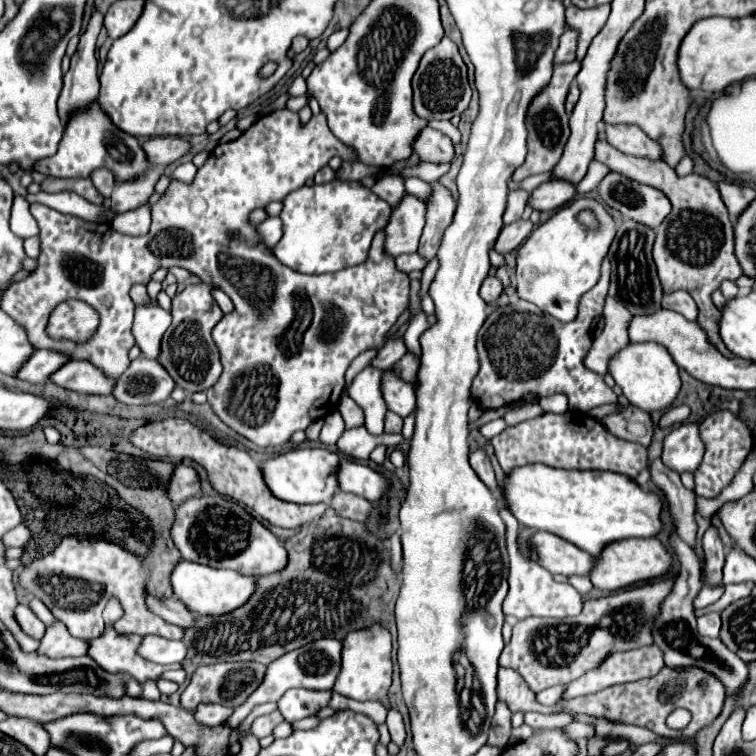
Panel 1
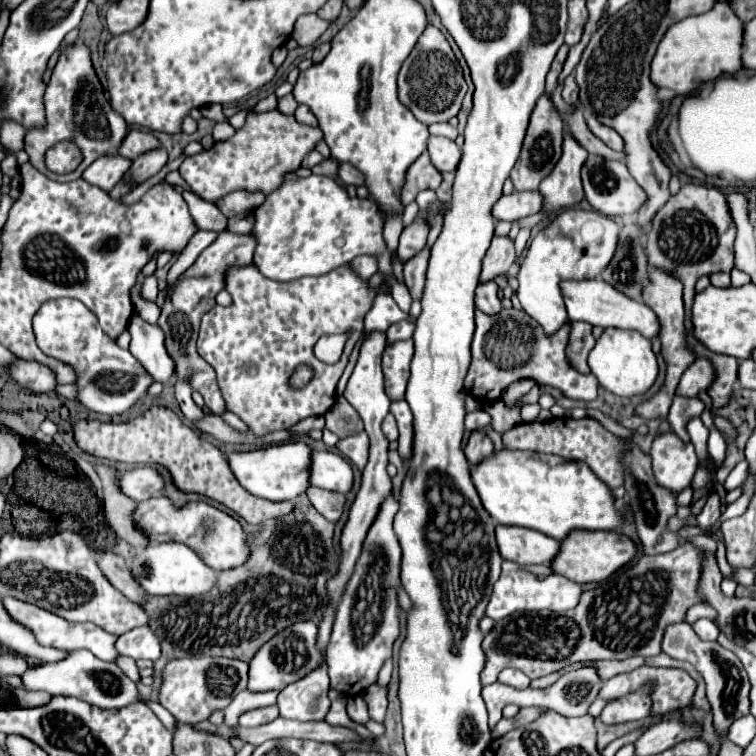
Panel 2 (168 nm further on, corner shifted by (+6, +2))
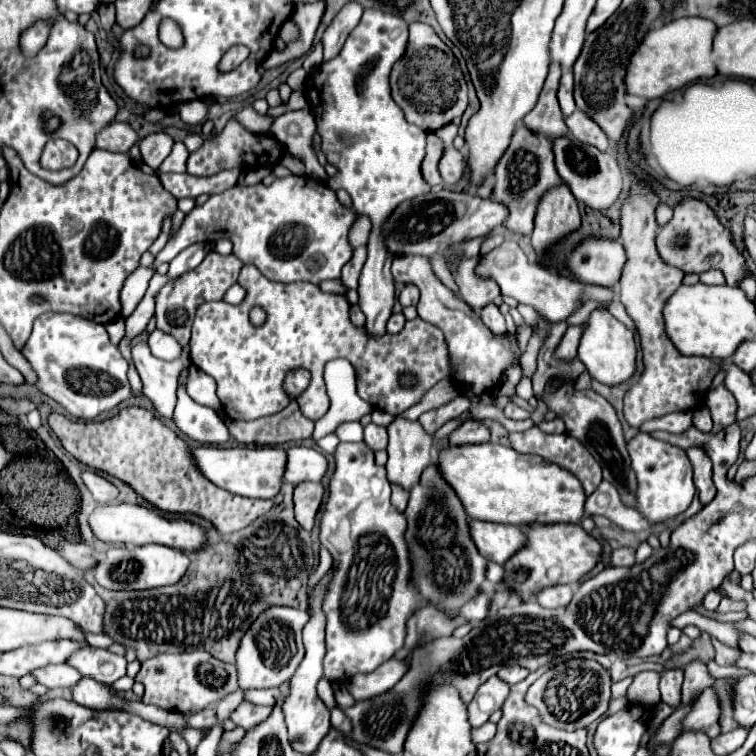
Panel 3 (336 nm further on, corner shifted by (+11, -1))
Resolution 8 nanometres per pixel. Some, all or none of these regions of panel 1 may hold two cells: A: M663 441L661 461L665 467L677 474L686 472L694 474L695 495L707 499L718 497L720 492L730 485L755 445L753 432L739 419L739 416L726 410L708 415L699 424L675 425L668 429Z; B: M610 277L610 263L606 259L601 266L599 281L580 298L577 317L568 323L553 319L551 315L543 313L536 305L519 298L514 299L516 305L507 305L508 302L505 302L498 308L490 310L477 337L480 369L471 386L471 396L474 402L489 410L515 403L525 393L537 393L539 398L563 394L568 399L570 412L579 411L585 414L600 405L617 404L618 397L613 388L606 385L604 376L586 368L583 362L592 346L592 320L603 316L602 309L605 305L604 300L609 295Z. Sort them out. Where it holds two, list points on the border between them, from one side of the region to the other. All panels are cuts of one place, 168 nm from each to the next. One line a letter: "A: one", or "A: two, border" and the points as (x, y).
A: two, border (699, 424), (698, 432), (704, 445), (704, 451), (694, 473)
B: one

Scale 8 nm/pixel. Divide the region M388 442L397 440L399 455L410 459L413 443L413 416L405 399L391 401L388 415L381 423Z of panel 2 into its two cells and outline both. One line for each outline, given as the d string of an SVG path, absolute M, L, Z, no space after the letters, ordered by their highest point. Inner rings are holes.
M405 399L391 401L389 413L396 418L396 424L398 427L399 437L398 451L399 455L403 459L410 459L411 447L413 443L413 416L410 410L410 406Z
M389 412L388 415L384 417L384 420L381 423L381 428L384 435L386 435L388 442L393 442L399 437L396 418L393 417L393 415L391 415Z

